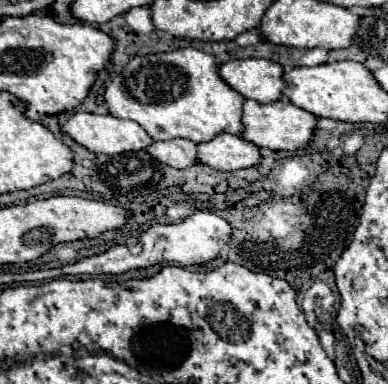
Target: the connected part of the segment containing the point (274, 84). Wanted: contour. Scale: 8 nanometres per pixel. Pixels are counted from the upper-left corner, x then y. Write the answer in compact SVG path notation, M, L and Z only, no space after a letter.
M262 58L232 60L220 66L224 82L238 90L244 98L252 98L262 104L282 98L282 90L286 86L282 74L284 70L278 62Z

